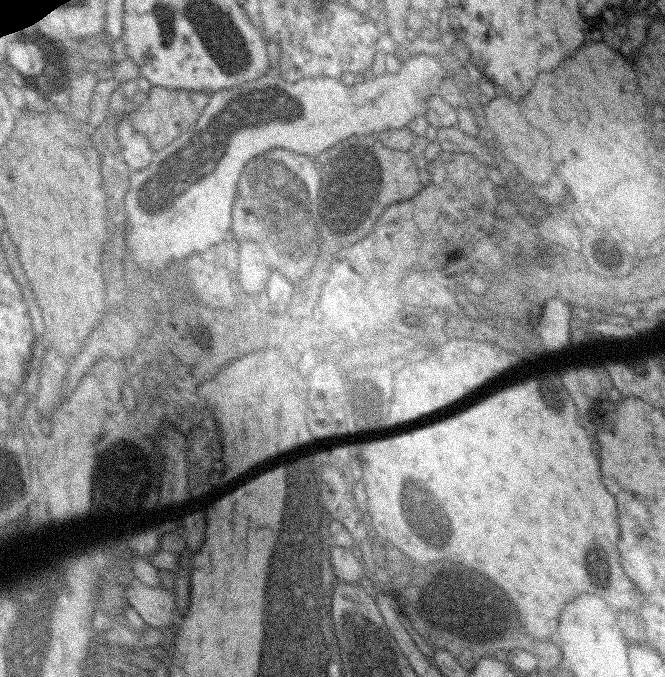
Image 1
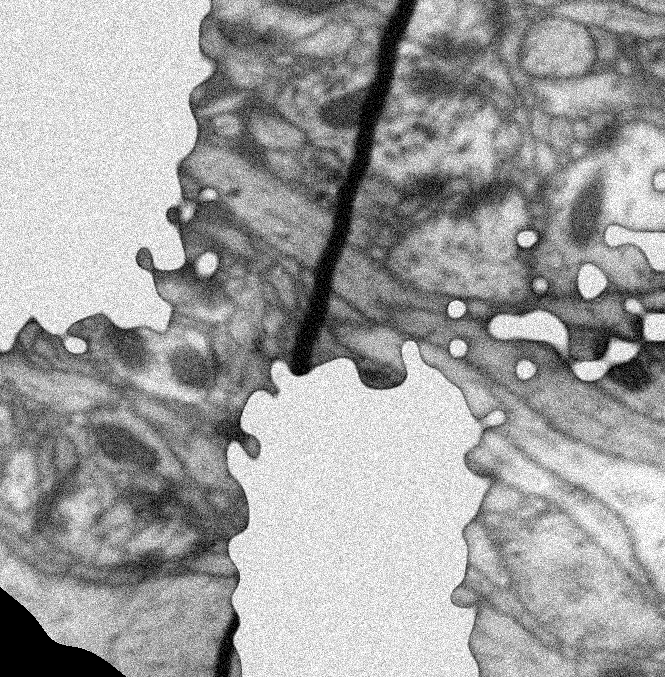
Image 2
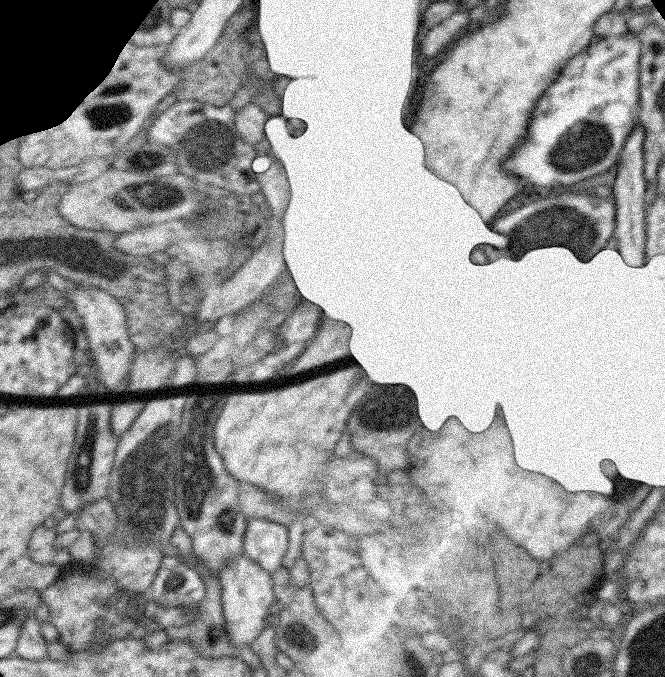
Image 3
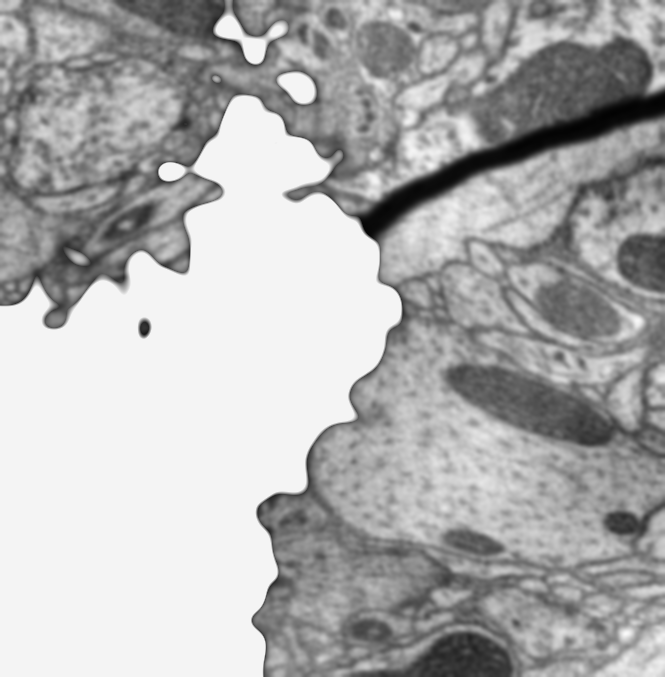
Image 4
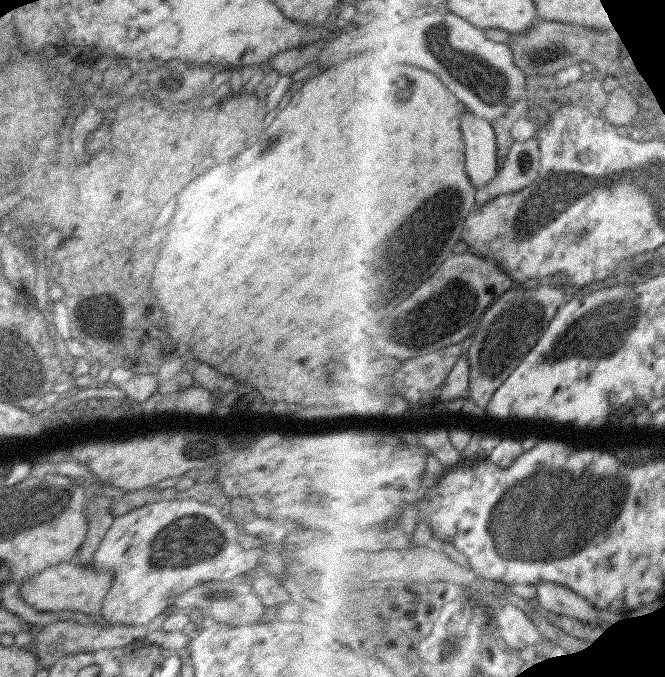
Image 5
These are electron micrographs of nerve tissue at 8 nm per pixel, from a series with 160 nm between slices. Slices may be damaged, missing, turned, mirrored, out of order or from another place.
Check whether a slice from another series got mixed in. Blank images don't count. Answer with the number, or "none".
2

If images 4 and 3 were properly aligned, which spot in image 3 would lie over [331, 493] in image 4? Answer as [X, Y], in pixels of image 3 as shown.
[492, 525]

